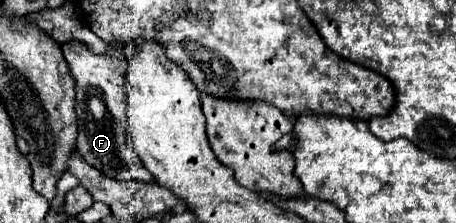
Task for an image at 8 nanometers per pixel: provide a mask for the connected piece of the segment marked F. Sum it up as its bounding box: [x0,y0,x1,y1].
[63,43,153,181]

